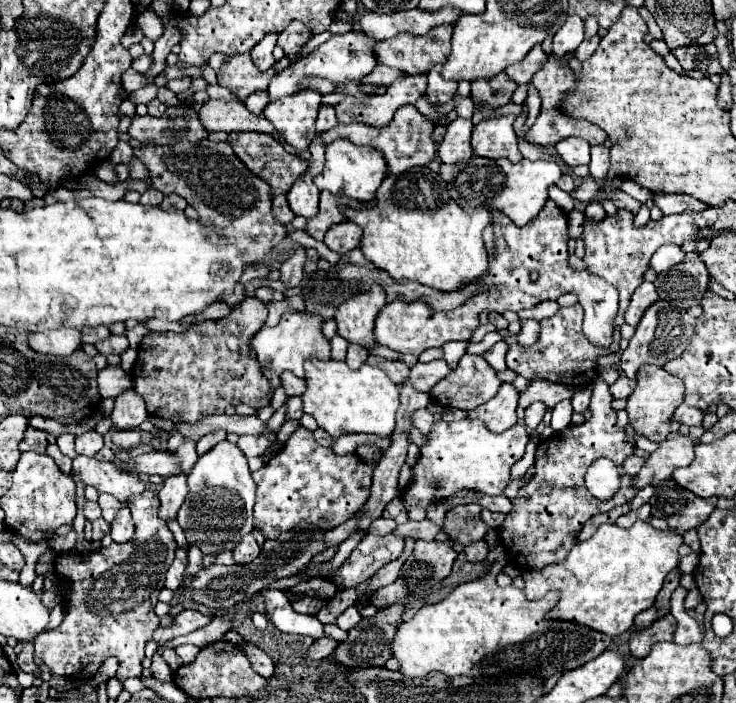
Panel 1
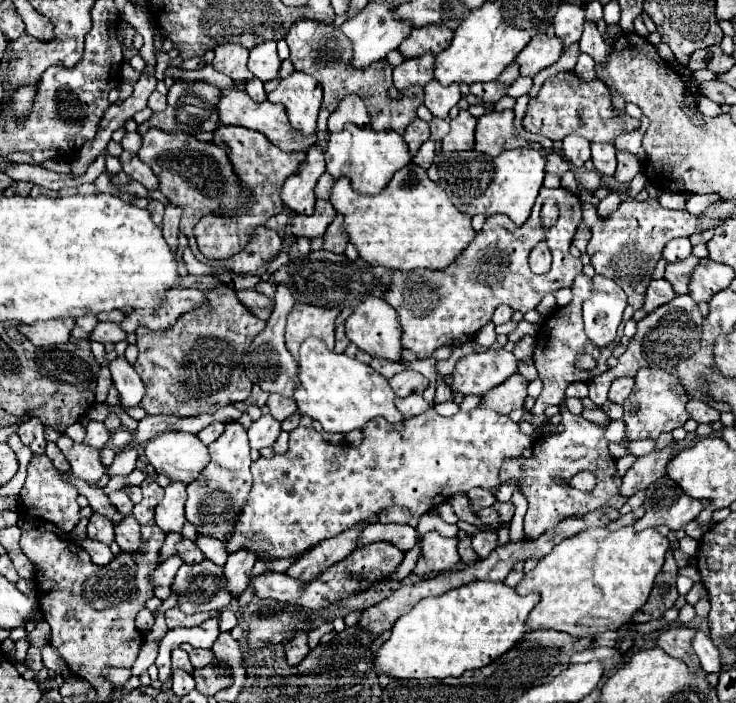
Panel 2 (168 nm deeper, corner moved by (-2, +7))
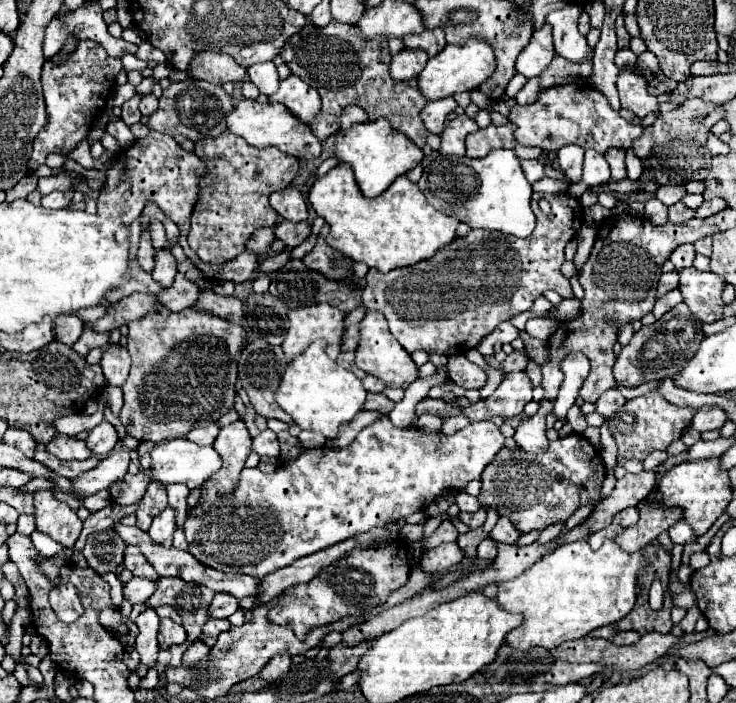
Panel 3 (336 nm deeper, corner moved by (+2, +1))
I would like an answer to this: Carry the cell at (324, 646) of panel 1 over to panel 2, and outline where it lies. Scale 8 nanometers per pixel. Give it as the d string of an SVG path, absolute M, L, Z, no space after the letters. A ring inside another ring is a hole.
M298 634L290 642L286 642L284 648L286 648L286 662L290 666L298 666L304 660L304 656L308 654L308 636Z

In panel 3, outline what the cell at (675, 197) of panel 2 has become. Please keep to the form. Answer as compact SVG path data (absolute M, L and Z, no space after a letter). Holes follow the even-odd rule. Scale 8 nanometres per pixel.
M677 202L668 208L668 222L672 222L672 224L686 222L695 217L695 214L695 210L689 209L682 202Z

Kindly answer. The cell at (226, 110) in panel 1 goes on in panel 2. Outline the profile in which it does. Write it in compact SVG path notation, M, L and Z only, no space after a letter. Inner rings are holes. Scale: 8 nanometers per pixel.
M232 88L228 94L224 94L220 98L220 122L222 124L232 124L232 126L244 126L244 128L250 128L250 130L256 130L256 132L262 132L274 146L278 146L280 150L284 152L294 152L294 150L302 150L306 152L310 146L314 146L318 142L318 136L312 134L312 136L300 136L298 132L294 132L290 128L290 122L288 122L288 116L282 108L282 104L272 104L268 100L264 102L254 102L246 90L242 88Z

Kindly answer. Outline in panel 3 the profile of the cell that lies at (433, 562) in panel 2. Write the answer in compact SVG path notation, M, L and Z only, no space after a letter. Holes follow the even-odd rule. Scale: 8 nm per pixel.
M454 542L452 544L440 544L436 548L424 550L424 554L420 558L420 568L426 574L444 574L452 566L456 566L462 558L464 558L464 554L458 548L458 544L454 544Z

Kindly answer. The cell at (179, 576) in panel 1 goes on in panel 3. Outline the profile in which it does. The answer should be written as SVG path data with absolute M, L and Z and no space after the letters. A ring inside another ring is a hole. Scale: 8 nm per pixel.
M132 578L126 588L124 588L124 596L132 602L132 604L138 604L138 602L146 602L154 590L158 586L158 580L150 580L150 578Z

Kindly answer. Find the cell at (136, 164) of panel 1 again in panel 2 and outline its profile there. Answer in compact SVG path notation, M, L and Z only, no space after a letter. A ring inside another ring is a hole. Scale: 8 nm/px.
M122 152L120 156L122 162L122 170L136 182L140 182L146 190L158 190L158 178L154 176L154 172L132 152Z

